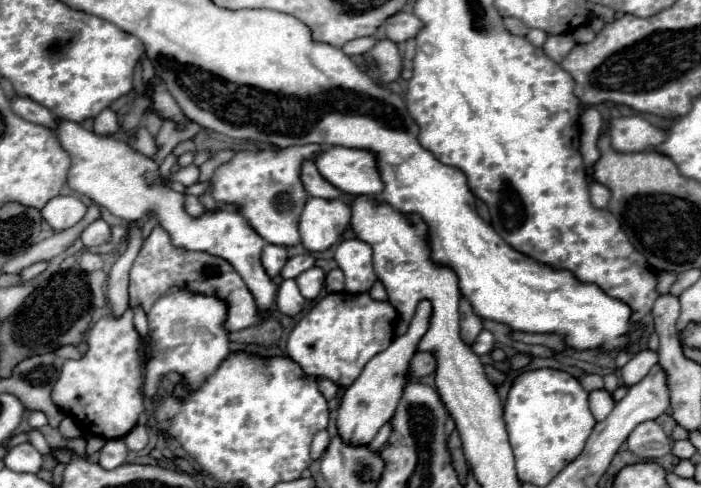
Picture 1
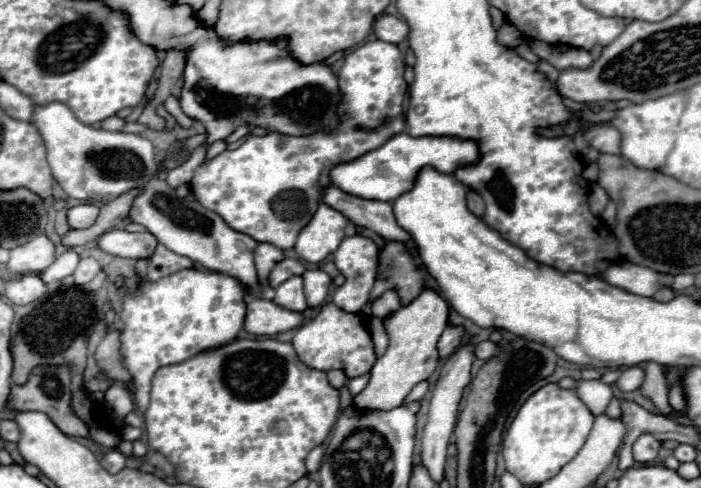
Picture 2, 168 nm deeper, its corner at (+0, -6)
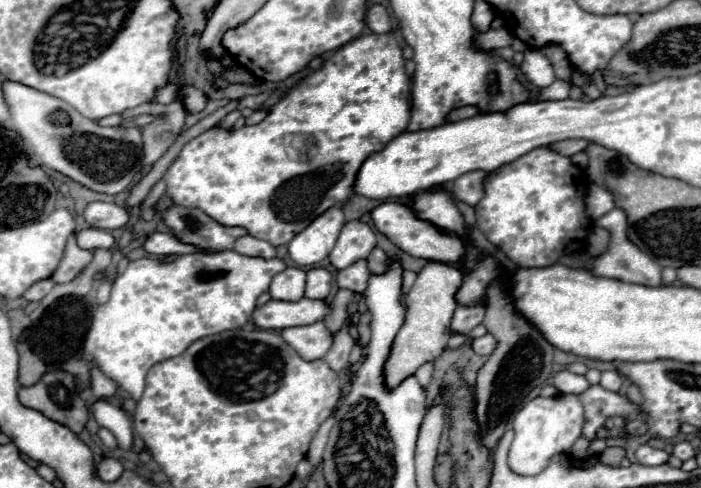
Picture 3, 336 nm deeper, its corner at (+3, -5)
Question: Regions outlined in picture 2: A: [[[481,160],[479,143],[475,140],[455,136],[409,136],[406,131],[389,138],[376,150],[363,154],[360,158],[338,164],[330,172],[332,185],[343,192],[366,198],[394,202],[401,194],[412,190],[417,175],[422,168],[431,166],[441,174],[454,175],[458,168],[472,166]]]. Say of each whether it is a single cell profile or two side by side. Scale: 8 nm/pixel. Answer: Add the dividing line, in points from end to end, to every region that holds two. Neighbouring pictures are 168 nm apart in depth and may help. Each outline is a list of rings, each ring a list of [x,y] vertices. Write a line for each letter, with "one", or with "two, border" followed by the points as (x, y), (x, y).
A: one

